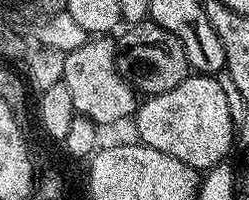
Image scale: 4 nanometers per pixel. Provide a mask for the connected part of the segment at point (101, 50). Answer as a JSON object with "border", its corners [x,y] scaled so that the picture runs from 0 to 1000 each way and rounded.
{"border":[[[386,175],[329,235],[297,235],[297,255],[257,270],[249,415],[265,455],[281,455],[281,515],[297,515],[317,580],[369,600],[394,635],[498,605],[510,585],[518,600],[554,520],[550,450],[466,340],[466,235],[470,210],[446,180]]]}

